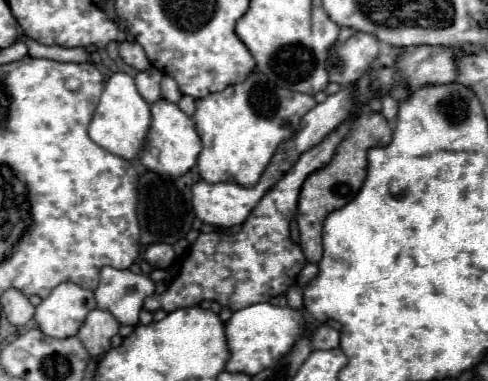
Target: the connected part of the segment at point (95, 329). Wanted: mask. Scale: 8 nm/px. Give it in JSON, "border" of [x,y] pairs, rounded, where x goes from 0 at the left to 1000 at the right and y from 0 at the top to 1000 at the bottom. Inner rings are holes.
{"border":[[[197,808],[176,829],[160,871],[160,892],[172,903],[189,940],[201,940],[205,929],[225,919],[225,887],[242,877],[242,861],[246,850],[225,819]]]}

